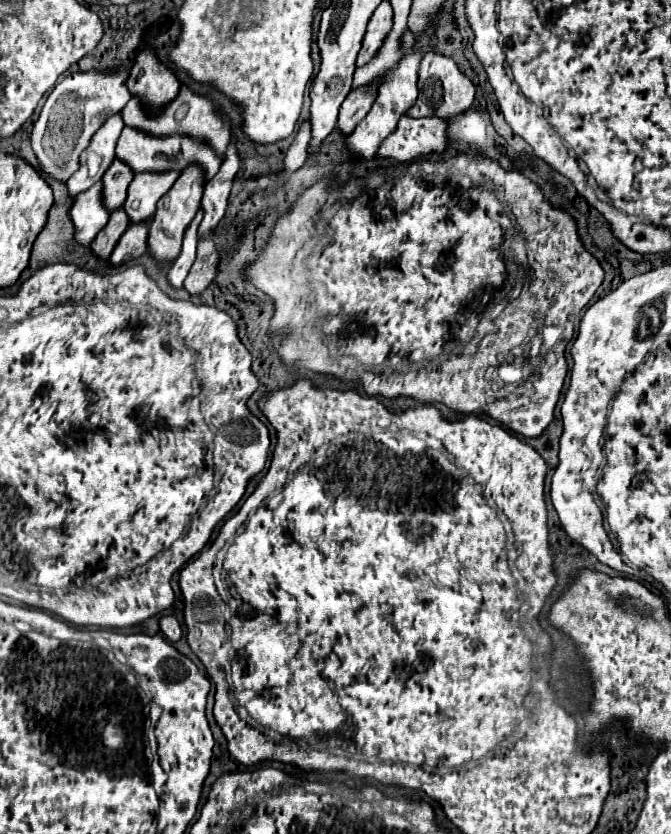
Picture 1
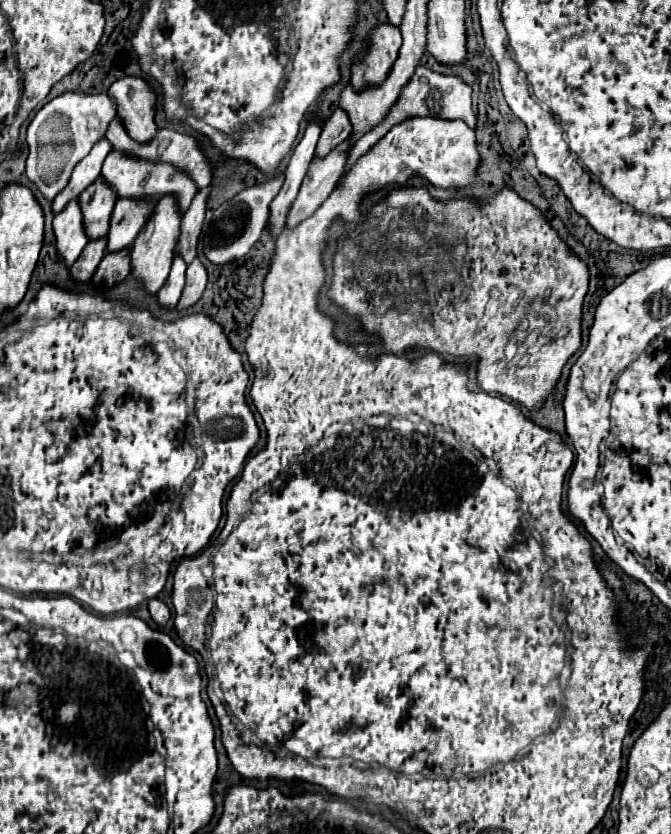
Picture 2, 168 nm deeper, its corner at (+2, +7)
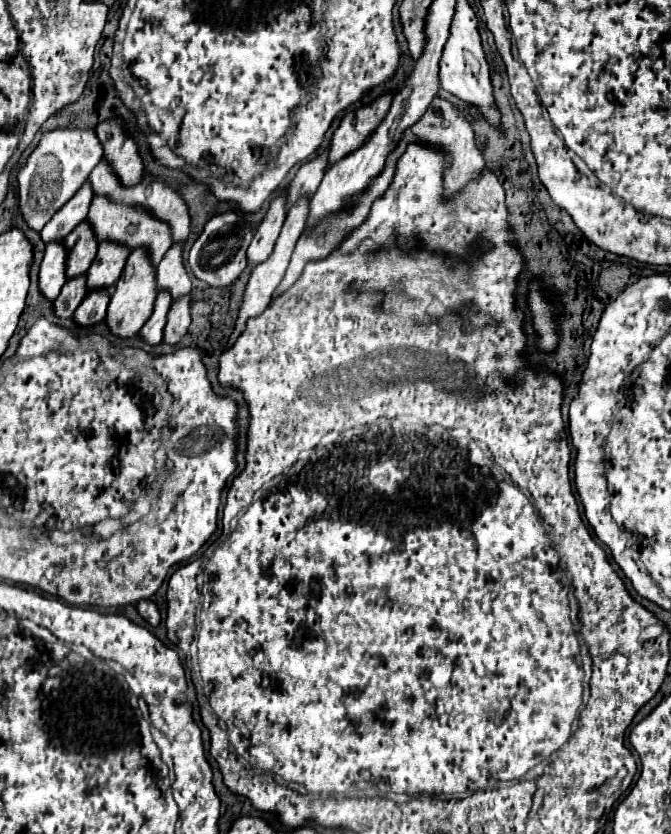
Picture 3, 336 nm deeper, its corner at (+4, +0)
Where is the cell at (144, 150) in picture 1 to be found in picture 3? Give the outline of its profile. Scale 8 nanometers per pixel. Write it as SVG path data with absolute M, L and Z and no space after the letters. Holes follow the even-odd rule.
M94 197L90 211L88 211L88 219L86 219L94 231L96 241L116 241L128 249L148 249L148 255L152 257L152 267L156 267L164 253L170 249L170 231L168 225L154 219L150 213L146 213L144 209L136 209L136 207L126 207L120 205L116 201L110 201L106 197Z

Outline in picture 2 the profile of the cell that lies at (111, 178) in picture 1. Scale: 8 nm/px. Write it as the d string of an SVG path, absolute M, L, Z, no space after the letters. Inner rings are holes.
M102 176L80 194L80 206L84 214L84 228L90 240L102 238L108 234L110 214L114 210L114 190L102 182Z

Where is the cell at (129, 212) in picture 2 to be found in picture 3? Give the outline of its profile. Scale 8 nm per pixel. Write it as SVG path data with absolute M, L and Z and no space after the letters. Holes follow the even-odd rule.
M102 241L90 269L86 271L86 289L110 289L118 281L126 259L128 249L124 249L124 245Z

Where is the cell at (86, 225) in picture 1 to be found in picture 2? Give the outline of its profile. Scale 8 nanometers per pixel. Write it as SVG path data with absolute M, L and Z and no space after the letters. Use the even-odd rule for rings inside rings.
M74 198L74 202L70 202L62 214L54 216L54 234L58 254L68 266L72 266L88 244L86 228L82 228L82 210L78 210L78 198Z

